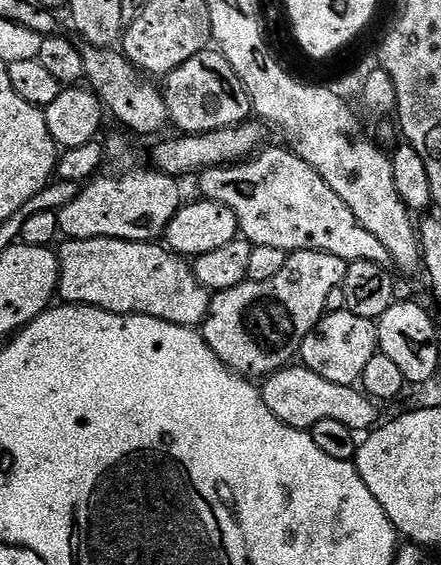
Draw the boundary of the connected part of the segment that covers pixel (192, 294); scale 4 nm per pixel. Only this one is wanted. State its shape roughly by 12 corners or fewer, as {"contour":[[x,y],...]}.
{"contour":[[65,241],[69,305],[200,324],[210,292],[180,254]]}

